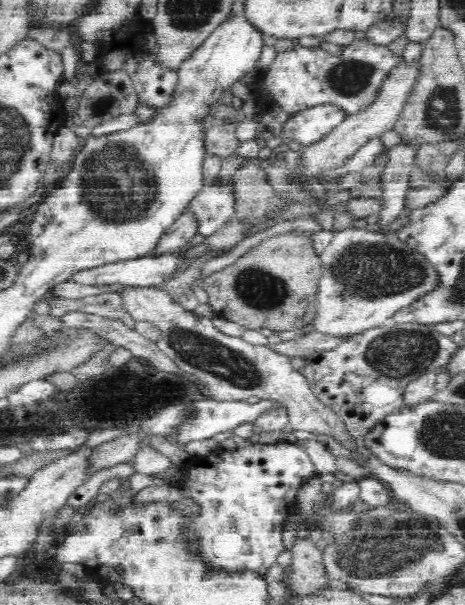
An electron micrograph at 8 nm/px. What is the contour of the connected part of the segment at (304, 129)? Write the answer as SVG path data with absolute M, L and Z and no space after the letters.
M318 104L288 119L282 131L288 140L313 146L344 122L347 115L347 112L336 104Z

